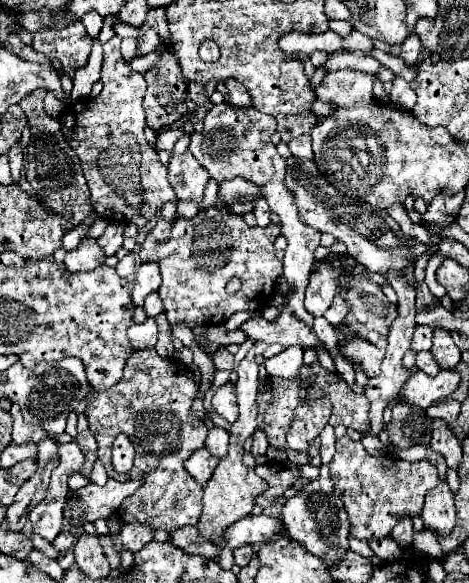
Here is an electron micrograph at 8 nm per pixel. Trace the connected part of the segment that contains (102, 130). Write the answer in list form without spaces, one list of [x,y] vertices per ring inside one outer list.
[[[119,36],[103,44],[103,90],[97,98],[83,98],[67,104],[61,112],[61,130],[81,160],[91,190],[91,204],[99,218],[143,228],[165,204],[177,204],[179,200],[167,182],[167,168],[159,162],[157,152],[147,144],[143,134],[143,96],[147,82],[123,60],[119,44]]]

